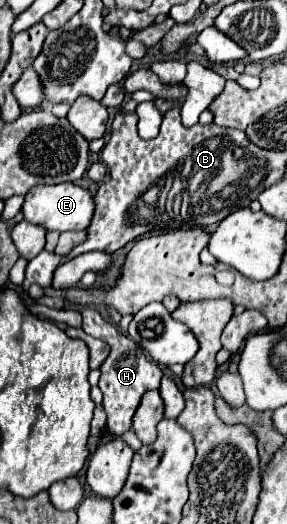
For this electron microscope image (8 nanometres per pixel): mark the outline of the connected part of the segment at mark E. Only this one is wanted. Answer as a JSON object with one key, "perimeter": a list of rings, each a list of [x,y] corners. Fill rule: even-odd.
{"perimeter":[[[57,183],[57,185],[41,185],[41,187],[33,187],[33,191],[29,191],[25,195],[25,203],[23,203],[23,215],[25,221],[35,223],[45,227],[47,231],[83,231],[91,225],[95,213],[95,201],[89,189],[83,189],[75,183]]]}

